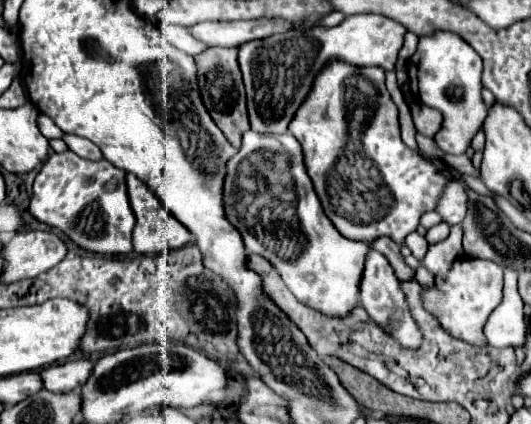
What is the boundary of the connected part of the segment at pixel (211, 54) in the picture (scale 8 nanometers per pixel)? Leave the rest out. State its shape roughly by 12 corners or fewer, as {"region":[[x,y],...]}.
{"region":[[236,50],[194,56],[206,108],[234,148],[250,130]]}

